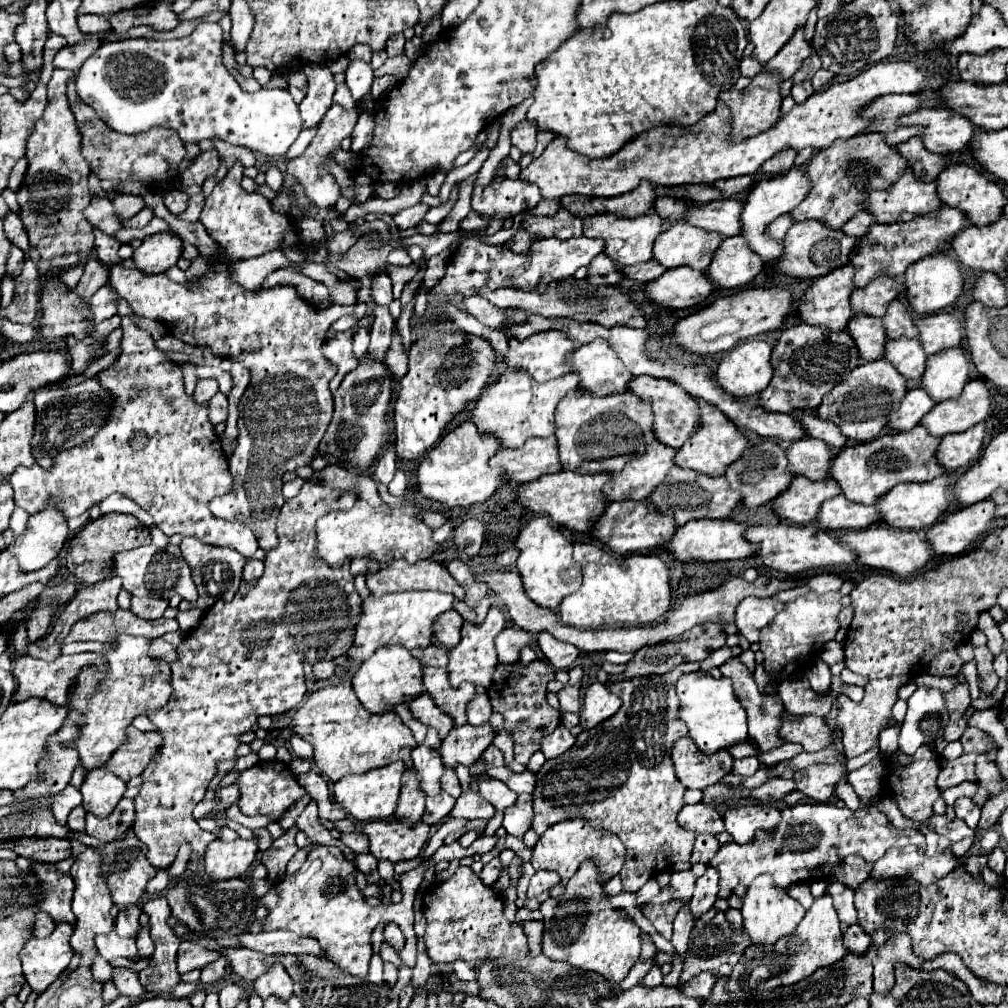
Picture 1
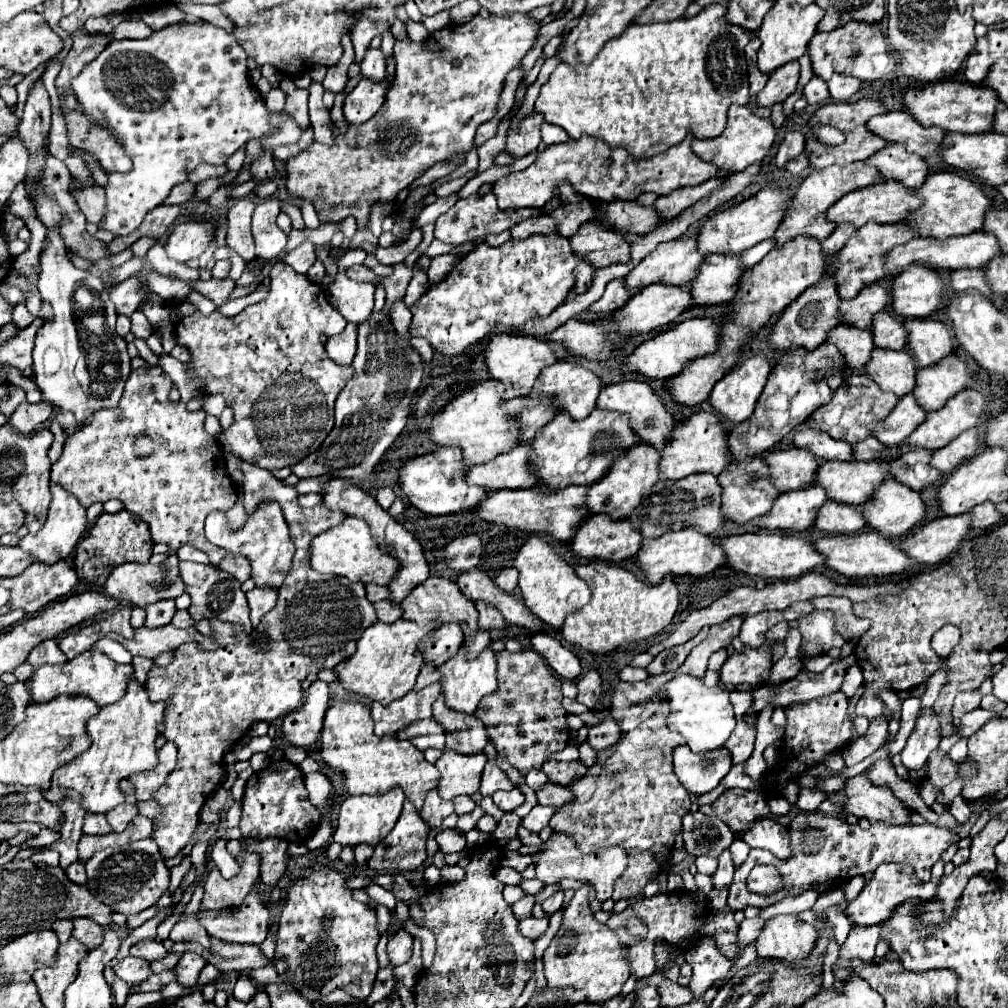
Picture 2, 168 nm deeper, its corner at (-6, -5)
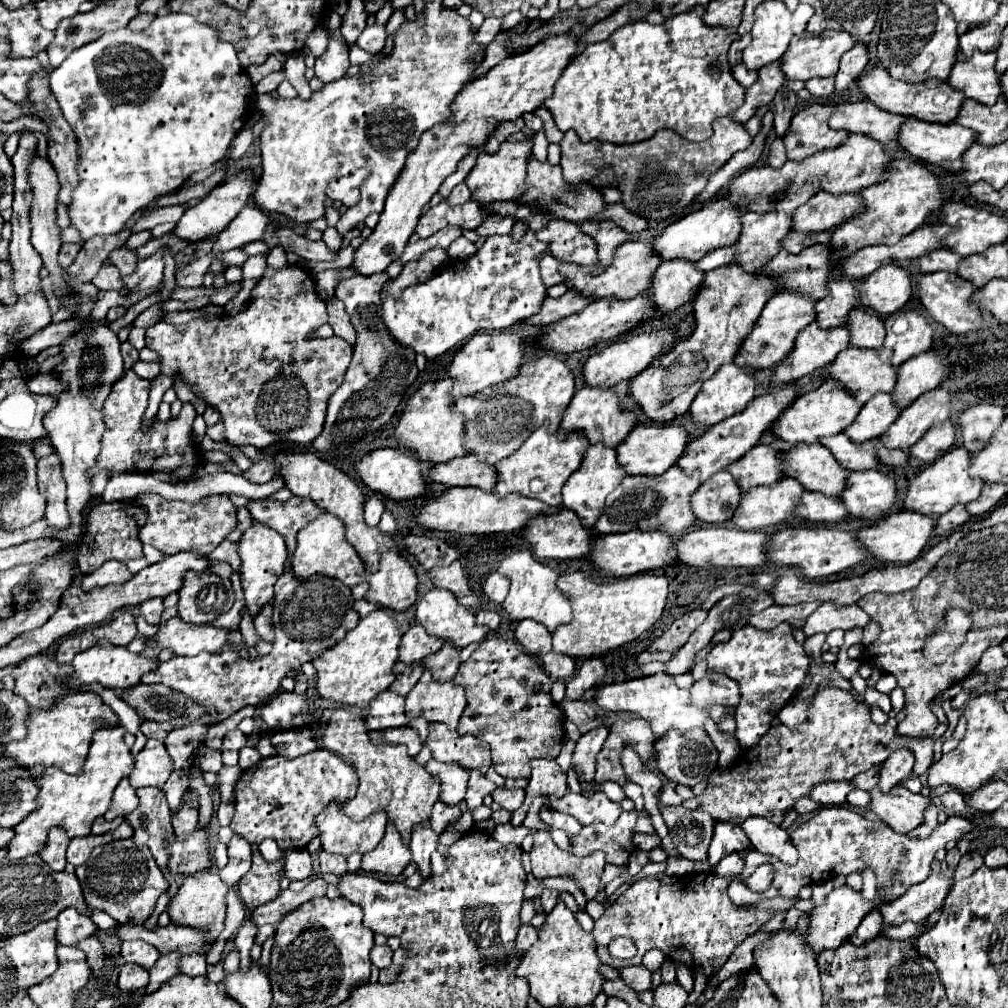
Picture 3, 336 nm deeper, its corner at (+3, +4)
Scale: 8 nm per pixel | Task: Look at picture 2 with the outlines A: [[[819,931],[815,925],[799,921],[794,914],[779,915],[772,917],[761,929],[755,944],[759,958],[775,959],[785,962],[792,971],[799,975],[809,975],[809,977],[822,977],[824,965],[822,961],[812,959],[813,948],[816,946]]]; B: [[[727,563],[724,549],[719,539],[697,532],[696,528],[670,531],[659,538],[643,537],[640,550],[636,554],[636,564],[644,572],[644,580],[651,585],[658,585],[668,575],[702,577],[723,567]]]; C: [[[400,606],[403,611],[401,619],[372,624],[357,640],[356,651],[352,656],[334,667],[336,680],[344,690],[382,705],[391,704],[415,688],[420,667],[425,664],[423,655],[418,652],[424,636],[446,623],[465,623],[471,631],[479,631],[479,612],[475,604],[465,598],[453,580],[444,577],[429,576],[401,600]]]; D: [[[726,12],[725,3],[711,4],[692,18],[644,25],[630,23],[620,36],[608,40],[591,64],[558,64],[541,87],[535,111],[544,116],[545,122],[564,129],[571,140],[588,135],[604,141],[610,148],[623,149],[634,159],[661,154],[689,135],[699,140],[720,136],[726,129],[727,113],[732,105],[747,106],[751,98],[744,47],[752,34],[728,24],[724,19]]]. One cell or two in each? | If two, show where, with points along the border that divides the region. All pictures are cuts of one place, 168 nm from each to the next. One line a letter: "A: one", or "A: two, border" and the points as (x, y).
A: one
B: one
C: two, border (401, 619), (409, 619), (419, 624), (435, 620), (439, 624)
D: one

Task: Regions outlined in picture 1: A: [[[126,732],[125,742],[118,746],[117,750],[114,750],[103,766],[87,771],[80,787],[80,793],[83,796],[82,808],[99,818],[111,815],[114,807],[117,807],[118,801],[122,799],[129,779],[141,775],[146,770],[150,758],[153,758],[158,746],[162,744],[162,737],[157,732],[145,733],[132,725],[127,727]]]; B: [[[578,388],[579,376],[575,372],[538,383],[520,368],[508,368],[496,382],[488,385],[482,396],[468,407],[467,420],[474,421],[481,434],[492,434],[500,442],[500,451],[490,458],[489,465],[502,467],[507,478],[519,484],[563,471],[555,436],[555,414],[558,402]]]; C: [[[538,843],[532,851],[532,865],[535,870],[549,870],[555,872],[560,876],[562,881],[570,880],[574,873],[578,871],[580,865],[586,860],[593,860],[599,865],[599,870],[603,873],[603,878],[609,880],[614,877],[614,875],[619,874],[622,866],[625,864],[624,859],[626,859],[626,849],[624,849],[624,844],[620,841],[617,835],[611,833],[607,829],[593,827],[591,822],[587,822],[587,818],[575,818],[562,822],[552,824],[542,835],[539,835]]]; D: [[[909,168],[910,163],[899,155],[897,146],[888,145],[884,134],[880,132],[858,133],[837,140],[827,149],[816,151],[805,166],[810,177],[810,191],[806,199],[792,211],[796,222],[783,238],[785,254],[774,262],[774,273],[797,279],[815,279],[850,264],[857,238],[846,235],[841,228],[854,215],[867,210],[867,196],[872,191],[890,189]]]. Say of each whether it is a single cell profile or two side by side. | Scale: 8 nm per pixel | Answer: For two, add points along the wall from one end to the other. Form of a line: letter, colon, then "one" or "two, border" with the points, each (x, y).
A: two, border (102, 767), (105, 767), (126, 782)
B: two, border (554, 435), (533, 437), (527, 439), (520, 446), (501, 448)
C: one
D: two, border (796, 221), (815, 218), (833, 228), (840, 229)

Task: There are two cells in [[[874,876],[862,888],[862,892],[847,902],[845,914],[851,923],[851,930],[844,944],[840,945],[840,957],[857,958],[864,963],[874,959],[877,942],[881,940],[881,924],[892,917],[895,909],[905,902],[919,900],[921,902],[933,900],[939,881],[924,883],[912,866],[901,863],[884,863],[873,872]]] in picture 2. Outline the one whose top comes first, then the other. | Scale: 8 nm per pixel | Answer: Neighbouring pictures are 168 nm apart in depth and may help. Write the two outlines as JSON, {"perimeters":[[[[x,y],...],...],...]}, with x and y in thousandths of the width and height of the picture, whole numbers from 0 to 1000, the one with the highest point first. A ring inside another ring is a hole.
{"perimeters":[[[[877,856],[866,865],[867,869],[855,881],[855,885],[840,895],[838,907],[843,913],[844,920],[861,920],[874,918],[878,913],[885,910],[888,902],[898,895],[912,893],[914,895],[926,893],[929,888],[932,874],[923,874],[917,876],[911,869],[905,859],[894,856]]],[[[874,918],[844,920],[837,935],[833,938],[833,949],[850,950],[857,955],[867,951],[868,940],[873,931]]]]}

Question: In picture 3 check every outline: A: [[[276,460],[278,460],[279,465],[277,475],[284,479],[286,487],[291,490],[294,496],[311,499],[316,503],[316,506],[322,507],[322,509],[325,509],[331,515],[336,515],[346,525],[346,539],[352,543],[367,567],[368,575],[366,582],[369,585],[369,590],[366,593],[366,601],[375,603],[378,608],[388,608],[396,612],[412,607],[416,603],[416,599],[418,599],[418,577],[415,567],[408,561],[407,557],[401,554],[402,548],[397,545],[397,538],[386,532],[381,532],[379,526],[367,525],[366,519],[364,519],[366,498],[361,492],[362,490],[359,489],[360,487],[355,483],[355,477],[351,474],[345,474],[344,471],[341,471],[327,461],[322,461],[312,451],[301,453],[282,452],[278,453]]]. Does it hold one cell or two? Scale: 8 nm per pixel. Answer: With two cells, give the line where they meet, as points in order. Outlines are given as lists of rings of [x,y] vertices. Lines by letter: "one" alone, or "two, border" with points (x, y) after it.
A: one

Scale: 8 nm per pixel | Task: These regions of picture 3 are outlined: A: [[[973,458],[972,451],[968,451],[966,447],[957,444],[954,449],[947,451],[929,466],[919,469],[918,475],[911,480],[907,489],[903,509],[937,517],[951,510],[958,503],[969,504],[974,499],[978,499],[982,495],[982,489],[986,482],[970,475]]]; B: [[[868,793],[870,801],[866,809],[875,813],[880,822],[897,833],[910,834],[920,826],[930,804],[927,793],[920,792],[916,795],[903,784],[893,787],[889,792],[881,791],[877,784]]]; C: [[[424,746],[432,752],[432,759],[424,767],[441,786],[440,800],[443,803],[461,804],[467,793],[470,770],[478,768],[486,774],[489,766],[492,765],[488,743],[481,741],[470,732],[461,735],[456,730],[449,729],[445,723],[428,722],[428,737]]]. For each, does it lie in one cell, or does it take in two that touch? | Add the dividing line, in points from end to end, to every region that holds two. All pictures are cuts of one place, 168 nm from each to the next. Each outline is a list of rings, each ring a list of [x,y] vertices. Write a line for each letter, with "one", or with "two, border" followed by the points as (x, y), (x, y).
A: one
B: one
C: two, border (432, 758), (434, 757), (444, 762), (458, 762), (469, 770)

